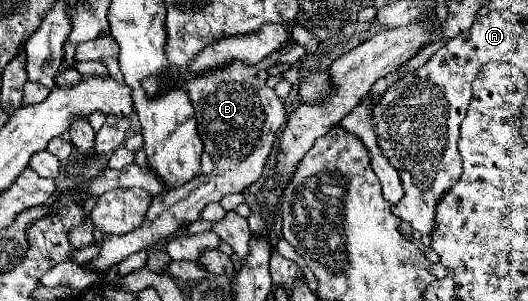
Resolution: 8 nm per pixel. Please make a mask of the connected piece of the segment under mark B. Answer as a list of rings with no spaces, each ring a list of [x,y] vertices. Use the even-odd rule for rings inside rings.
[[[295,41],[251,67],[243,65],[241,61],[235,61],[223,69],[185,81],[187,95],[197,113],[197,131],[203,139],[205,151],[215,161],[215,171],[211,175],[201,175],[177,189],[169,189],[153,197],[141,227],[125,235],[105,235],[101,251],[97,257],[91,259],[89,269],[105,273],[113,265],[127,259],[131,253],[155,247],[163,239],[175,235],[183,225],[197,221],[205,205],[217,203],[229,193],[243,193],[261,177],[263,165],[275,145],[275,133],[287,121],[283,101],[271,87],[265,85],[267,69],[273,67],[279,55],[289,51],[293,45]]]

